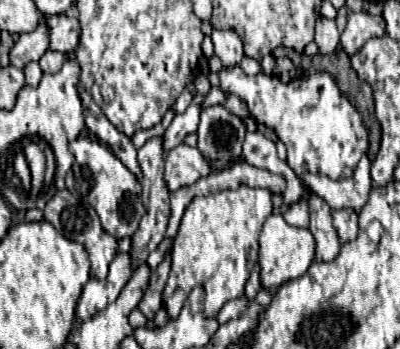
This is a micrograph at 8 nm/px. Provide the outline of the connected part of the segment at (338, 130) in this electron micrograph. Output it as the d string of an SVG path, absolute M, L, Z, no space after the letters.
M235 65L231 69L223 67L219 71L219 81L219 87L227 95L237 95L247 103L251 117L277 133L279 141L287 147L287 163L297 175L309 171L333 179L349 177L361 155L369 149L369 133L363 125L361 113L327 71L315 71L303 79L283 83L277 75L247 75Z

